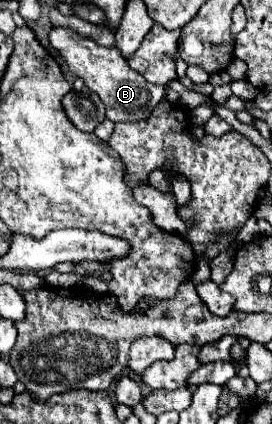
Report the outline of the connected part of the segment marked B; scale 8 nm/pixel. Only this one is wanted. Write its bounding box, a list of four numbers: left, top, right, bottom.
[50,27,166,123]

